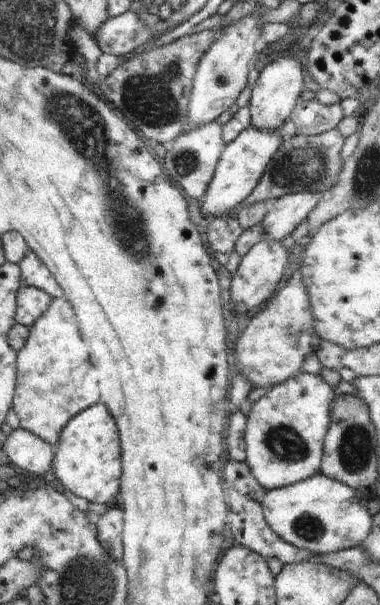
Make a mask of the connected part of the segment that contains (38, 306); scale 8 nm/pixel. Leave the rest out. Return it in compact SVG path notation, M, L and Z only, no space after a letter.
M21 287L16 295L16 323L31 327L54 300L47 292L32 287Z

